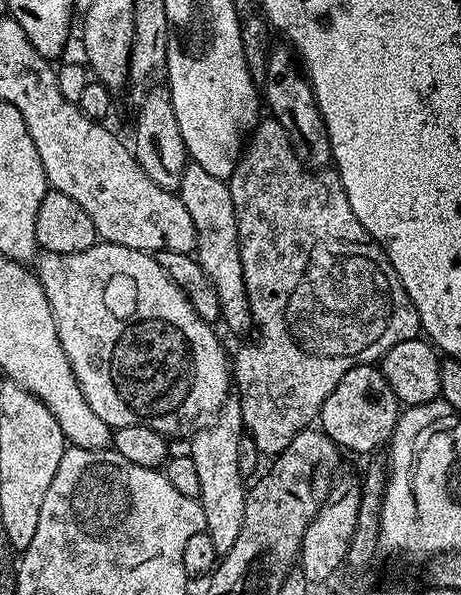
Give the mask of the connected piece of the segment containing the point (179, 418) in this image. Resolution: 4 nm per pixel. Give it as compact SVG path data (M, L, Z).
M96 241L89 249L81 253L53 253L40 250L37 255L37 274L39 284L45 289L45 297L49 301L49 309L53 309L53 321L57 325L57 337L61 341L61 349L65 349L65 357L69 357L69 365L77 377L77 385L81 385L81 393L85 393L85 401L89 401L89 409L101 417L111 428L125 425L141 425L153 429L168 437L179 435L194 419L202 415L214 416L223 406L229 395L229 355L223 352L219 339L215 336L216 328L207 323L189 305L187 294L161 269L158 258L154 254L137 249L129 249L125 245Z

